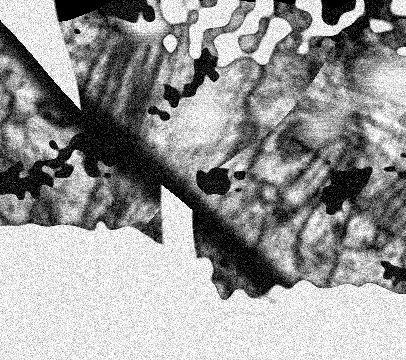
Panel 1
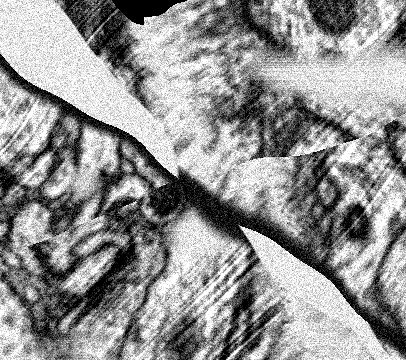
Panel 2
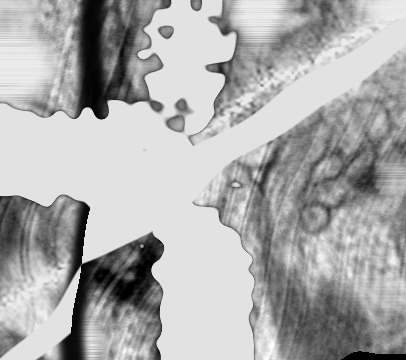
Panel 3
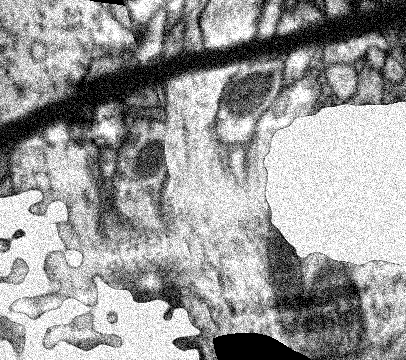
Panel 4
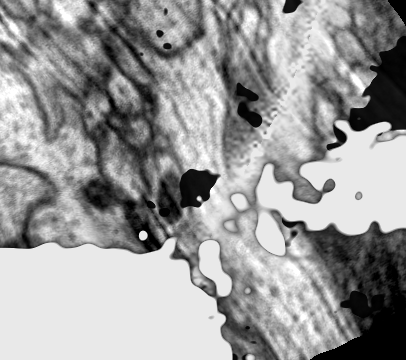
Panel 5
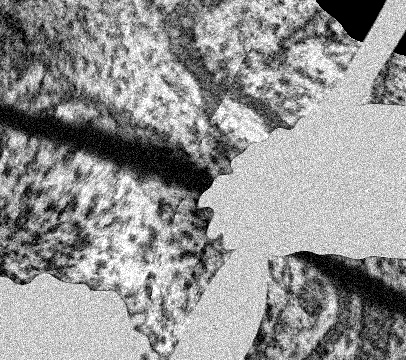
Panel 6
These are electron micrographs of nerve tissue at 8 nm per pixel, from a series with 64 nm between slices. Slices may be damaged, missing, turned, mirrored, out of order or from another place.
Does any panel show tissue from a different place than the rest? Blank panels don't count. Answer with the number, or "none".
6

